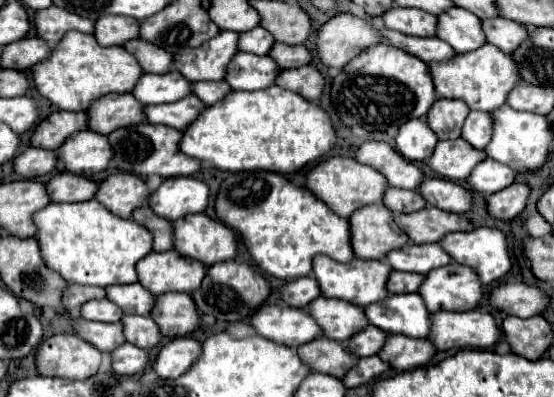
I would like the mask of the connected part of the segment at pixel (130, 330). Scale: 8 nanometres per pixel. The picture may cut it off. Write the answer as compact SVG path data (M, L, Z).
M124 315L120 321L124 327L124 337L128 343L140 347L140 349L150 349L156 347L162 339L160 329L156 323L152 323L150 317L140 317L140 315Z

